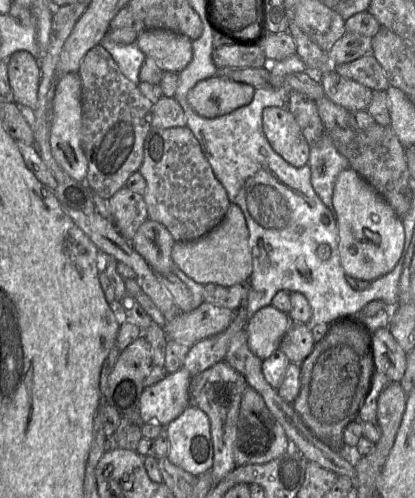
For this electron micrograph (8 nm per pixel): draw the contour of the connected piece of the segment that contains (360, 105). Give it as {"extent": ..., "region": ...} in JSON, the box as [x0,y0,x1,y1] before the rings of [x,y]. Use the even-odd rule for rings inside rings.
{"extent":[320,71,374,112],"region":[[[335,71],[325,74],[320,84],[327,98],[349,112],[367,110],[374,93],[370,88]]]}

